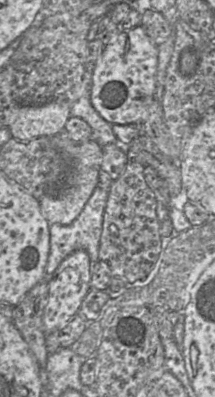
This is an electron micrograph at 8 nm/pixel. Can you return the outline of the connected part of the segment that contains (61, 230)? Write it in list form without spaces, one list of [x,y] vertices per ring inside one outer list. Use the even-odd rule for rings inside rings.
[[[96,187],[82,212],[70,225],[50,224],[50,251],[46,275],[50,277],[60,263],[76,250],[85,250],[90,263],[99,260],[100,238],[108,192]]]

